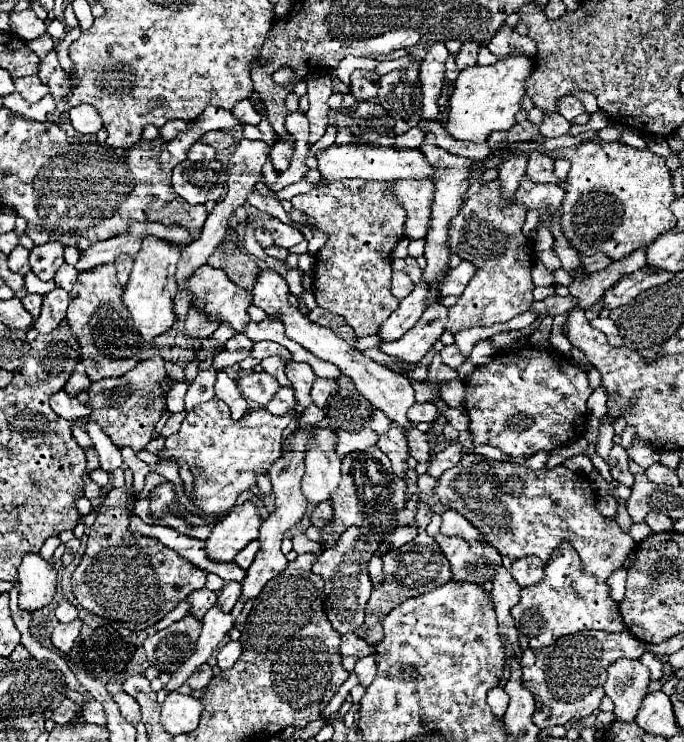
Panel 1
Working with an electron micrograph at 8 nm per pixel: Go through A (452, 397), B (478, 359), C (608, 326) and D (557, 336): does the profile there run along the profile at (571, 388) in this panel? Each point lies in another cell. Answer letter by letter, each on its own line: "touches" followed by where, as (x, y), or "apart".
A: touches (464, 394)
B: touches (486, 363)
C: apart
D: touches (560, 352)

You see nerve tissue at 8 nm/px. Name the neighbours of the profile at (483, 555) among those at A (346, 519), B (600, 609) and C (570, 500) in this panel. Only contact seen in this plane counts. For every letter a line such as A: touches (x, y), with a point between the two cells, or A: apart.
A: apart
B: apart
C: touches (493, 547)

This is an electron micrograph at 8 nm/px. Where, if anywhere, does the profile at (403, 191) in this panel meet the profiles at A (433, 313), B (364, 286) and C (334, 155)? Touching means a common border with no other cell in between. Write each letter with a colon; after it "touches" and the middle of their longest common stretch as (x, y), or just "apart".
A: apart
B: touches (402, 207)
C: touches (413, 179)

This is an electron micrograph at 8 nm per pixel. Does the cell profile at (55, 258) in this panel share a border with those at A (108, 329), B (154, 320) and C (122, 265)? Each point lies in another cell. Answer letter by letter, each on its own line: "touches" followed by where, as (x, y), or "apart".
A: apart
B: apart
C: apart

